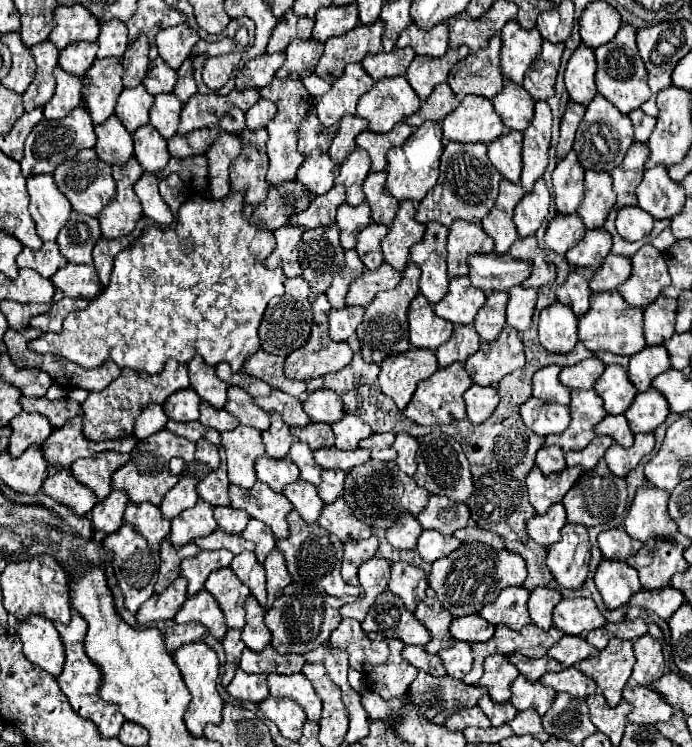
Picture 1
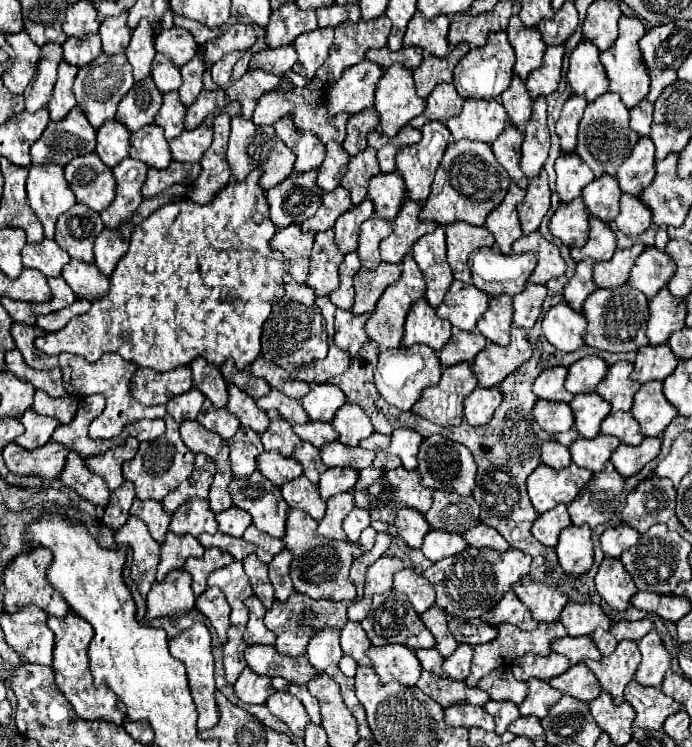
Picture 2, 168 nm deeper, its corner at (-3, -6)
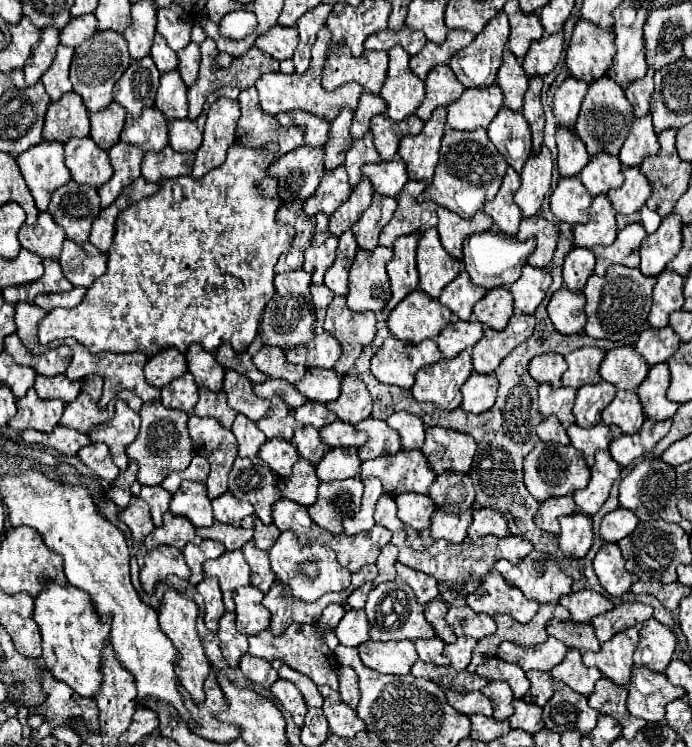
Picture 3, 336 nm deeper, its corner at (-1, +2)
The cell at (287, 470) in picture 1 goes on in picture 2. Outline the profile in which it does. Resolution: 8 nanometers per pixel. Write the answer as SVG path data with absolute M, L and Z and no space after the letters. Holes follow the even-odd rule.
M263 452L257 458L257 470L275 486L283 486L303 474L301 464L295 458L283 458L279 452Z

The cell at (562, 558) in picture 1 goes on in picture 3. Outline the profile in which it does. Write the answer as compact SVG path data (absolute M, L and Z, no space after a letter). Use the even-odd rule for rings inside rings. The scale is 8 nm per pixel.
M569 514L559 520L559 546L567 558L583 558L593 546L593 520L585 514Z

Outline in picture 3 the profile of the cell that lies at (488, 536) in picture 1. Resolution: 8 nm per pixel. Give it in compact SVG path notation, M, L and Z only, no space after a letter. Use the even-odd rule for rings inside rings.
M479 508L473 512L473 524L469 526L467 536L471 540L477 540L487 534L503 538L505 534L509 534L505 524L507 524L507 520L505 520L505 516L501 516L501 512L493 510L493 508Z

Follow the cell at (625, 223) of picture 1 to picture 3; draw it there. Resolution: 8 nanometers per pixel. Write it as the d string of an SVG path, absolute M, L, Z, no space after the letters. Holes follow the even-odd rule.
M623 168L623 176L625 180L621 188L613 188L613 192L609 192L607 196L619 214L633 214L651 196L649 180L641 176L639 168Z

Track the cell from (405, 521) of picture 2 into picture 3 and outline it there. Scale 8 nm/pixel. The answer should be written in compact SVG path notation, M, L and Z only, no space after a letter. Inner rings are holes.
M403 492L401 496L395 496L395 502L399 506L399 520L403 524L413 526L415 530L429 528L431 514L435 512L435 500L431 496Z

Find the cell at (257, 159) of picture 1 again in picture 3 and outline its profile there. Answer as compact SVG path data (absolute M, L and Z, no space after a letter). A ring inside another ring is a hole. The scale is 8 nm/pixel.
M247 88L239 94L241 118L237 124L237 142L249 148L263 148L267 142L279 144L279 156L291 152L293 148L303 144L301 128L285 128L277 122L275 116L265 114L257 100L257 90Z

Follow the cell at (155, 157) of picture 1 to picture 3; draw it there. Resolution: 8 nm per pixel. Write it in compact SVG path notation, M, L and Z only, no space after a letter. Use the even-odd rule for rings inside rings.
M145 108L139 118L127 116L125 128L121 132L121 140L127 144L135 144L143 150L163 150L167 146L167 120L157 108Z

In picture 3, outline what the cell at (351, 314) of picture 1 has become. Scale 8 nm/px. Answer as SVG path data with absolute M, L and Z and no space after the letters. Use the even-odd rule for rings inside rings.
M335 296L327 306L327 316L323 324L325 332L333 334L341 344L341 358L333 366L341 376L349 372L365 346L369 346L377 334L377 318L373 312L351 312L343 296Z

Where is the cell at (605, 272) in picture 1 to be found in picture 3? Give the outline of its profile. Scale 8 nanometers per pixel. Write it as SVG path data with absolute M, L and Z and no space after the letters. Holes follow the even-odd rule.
M633 222L633 224L627 224L623 230L619 230L617 240L611 246L593 248L593 252L597 256L595 274L603 276L611 264L639 266L639 246L641 246L645 236L647 234L645 234L643 226Z

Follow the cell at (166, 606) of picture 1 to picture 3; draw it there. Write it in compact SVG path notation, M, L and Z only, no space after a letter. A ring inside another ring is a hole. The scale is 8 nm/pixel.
M167 544L149 550L147 556L145 556L145 566L141 568L143 590L147 594L153 594L155 582L169 576L169 574L175 574L175 576L181 576L181 578L191 576L191 570L183 560L181 550L173 548L173 546L167 546Z

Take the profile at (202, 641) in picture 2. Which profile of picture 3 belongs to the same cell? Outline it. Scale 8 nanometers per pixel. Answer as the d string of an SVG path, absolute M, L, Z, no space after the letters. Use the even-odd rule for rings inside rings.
M167 588L163 594L163 600L159 604L159 626L179 652L179 660L177 660L177 668L175 668L177 678L181 680L185 690L191 694L191 698L199 704L201 700L205 700L203 682L205 682L207 674L211 672L211 666L209 666L209 660L201 646L199 634L195 630L195 618L197 618L197 604L193 600L189 600L185 594L177 592L175 588Z

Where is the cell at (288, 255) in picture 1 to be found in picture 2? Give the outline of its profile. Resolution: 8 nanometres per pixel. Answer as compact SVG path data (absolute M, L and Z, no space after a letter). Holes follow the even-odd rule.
M291 224L289 228L279 230L271 240L271 248L279 248L299 270L299 272L289 272L291 278L297 282L303 282L307 278L313 236L315 232L303 232L297 224Z

